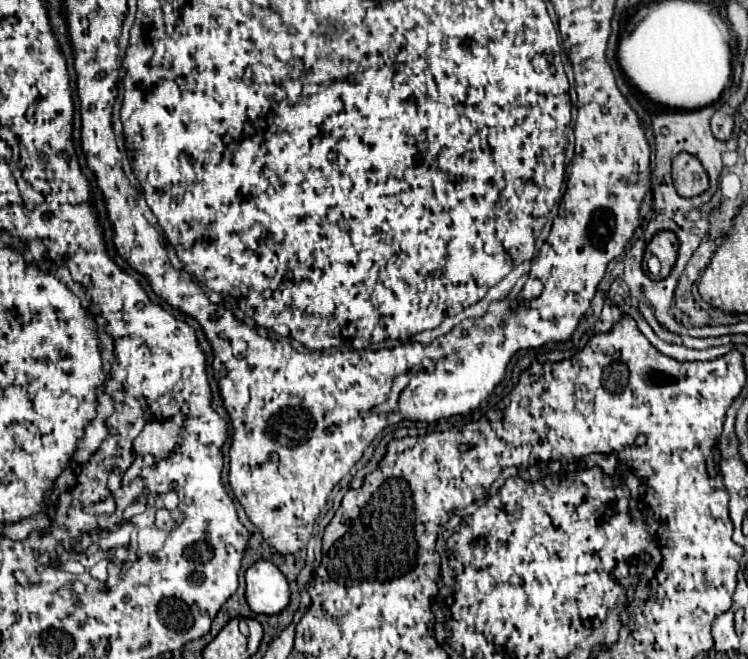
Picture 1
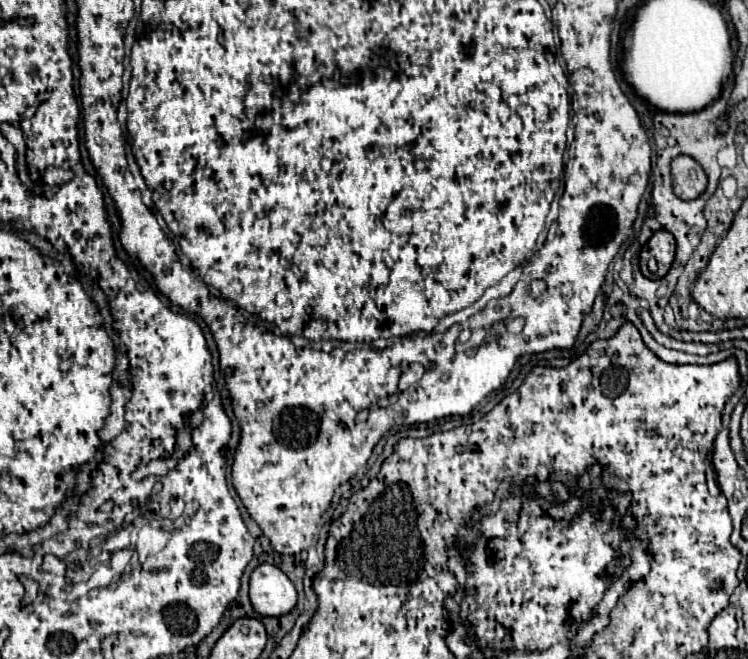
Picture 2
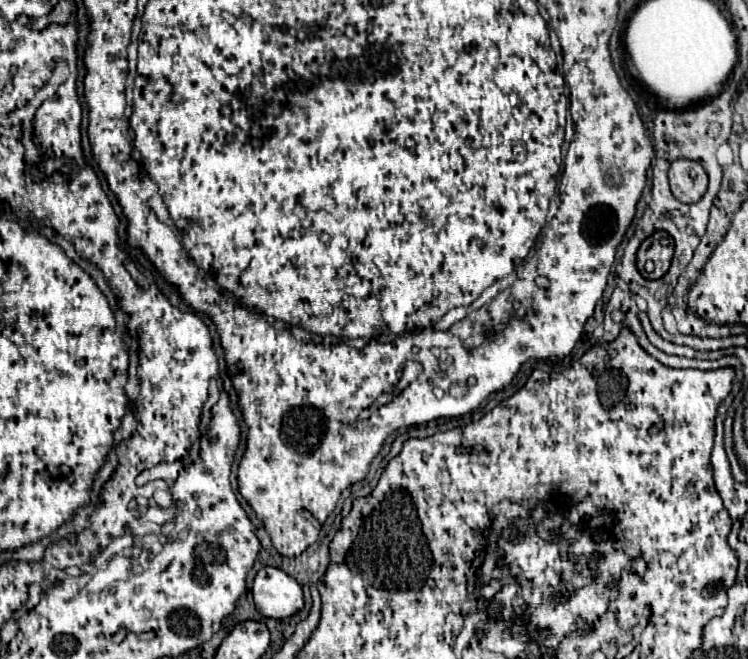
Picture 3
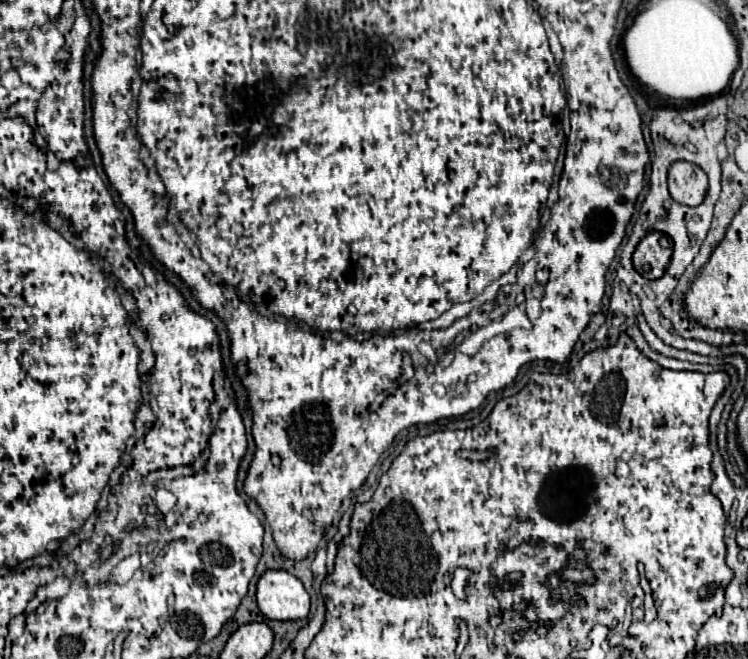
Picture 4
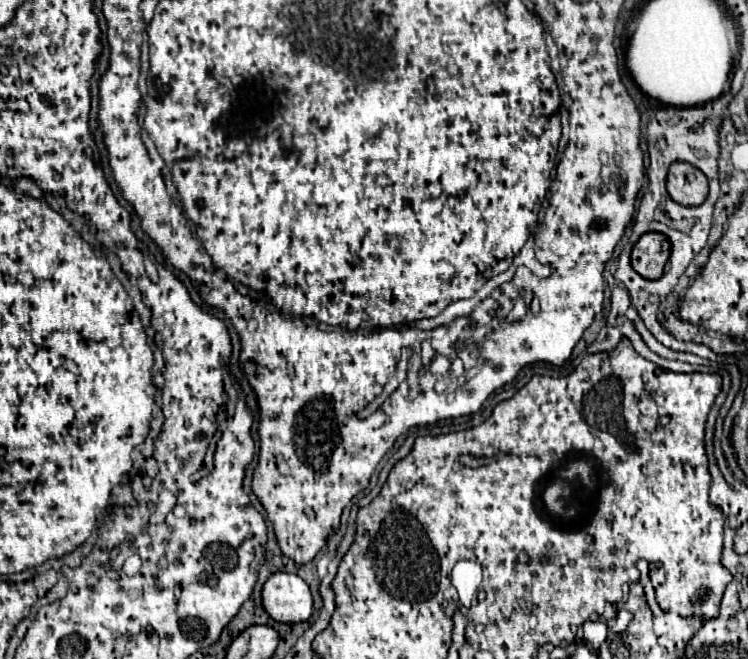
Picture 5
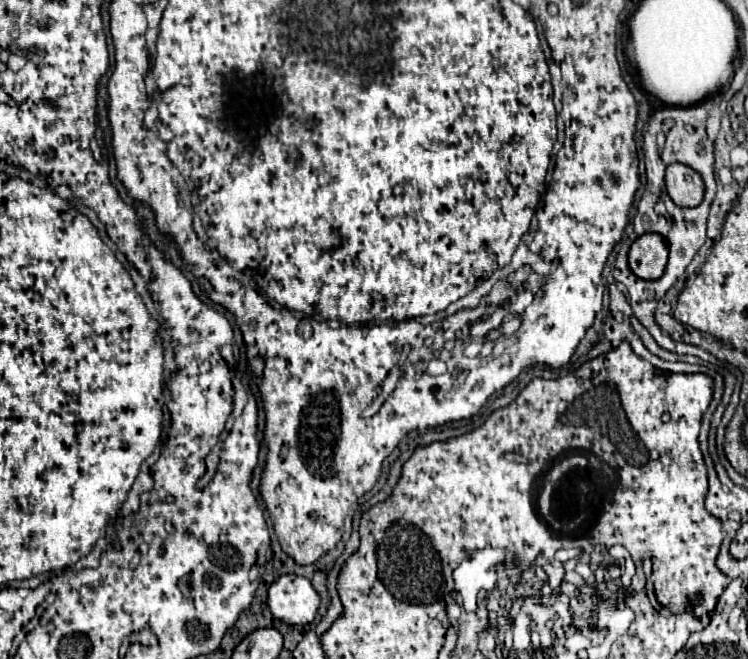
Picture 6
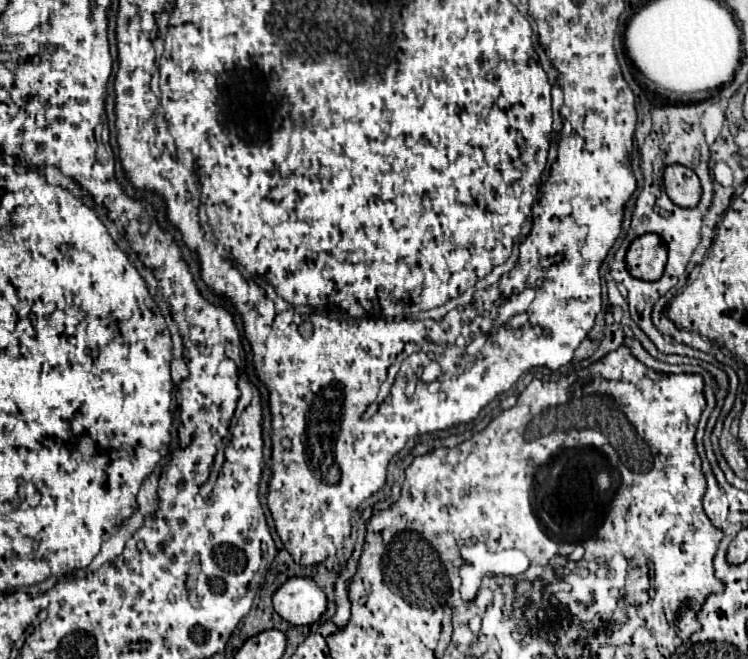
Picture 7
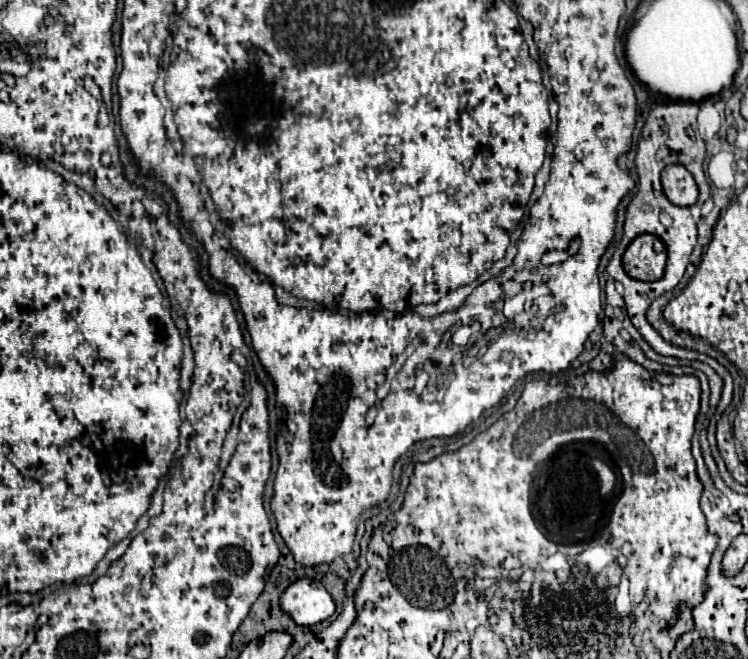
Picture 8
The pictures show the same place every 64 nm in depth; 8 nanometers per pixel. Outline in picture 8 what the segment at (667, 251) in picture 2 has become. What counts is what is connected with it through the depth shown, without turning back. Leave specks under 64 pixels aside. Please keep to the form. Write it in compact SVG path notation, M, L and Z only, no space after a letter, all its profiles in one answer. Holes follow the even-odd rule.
M642 234L626 248L622 264L628 276L636 280L658 280L666 268L666 250L654 250L656 236Z

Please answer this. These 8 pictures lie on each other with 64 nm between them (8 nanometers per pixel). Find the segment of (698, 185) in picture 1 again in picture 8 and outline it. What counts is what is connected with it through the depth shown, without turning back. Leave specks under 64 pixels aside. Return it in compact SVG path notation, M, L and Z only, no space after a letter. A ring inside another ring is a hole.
M672 164L662 170L662 188L676 206L692 206L698 200L696 180L682 164Z

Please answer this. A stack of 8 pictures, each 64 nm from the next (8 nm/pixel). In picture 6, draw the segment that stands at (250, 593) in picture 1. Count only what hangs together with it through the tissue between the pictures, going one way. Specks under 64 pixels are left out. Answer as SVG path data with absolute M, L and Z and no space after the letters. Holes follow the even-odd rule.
M284 574L270 584L266 604L272 616L286 624L310 624L318 612L320 596L314 592L310 580Z

